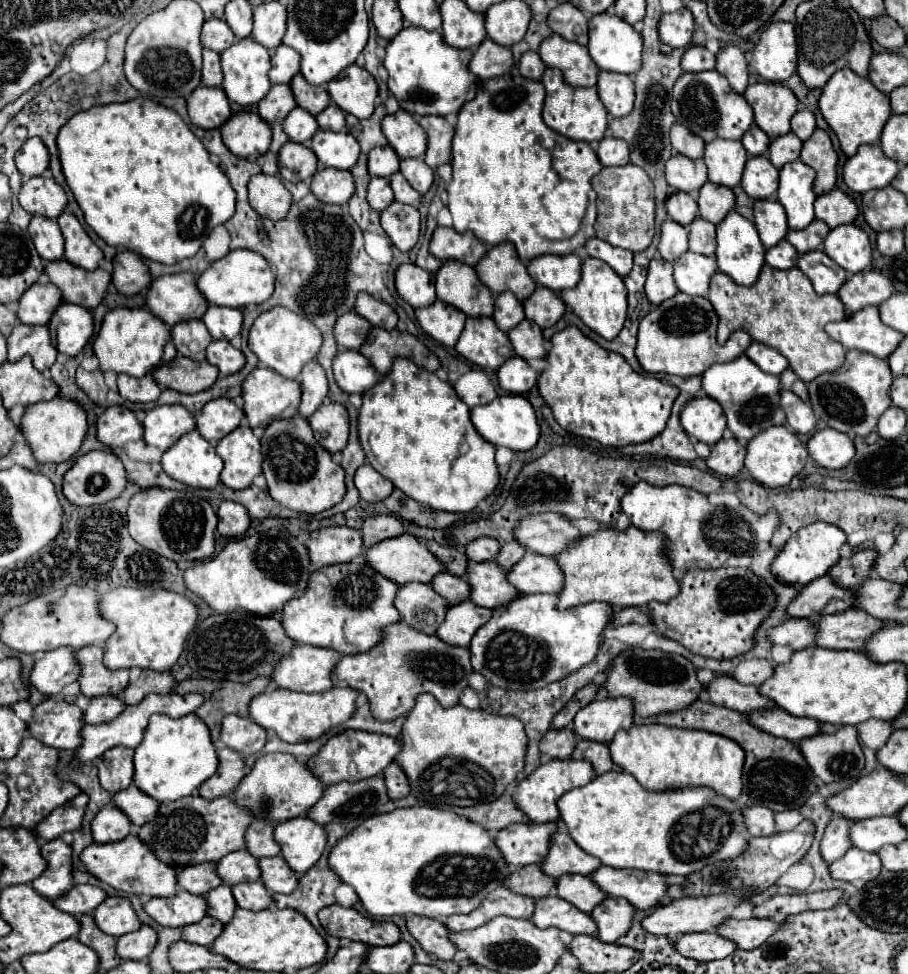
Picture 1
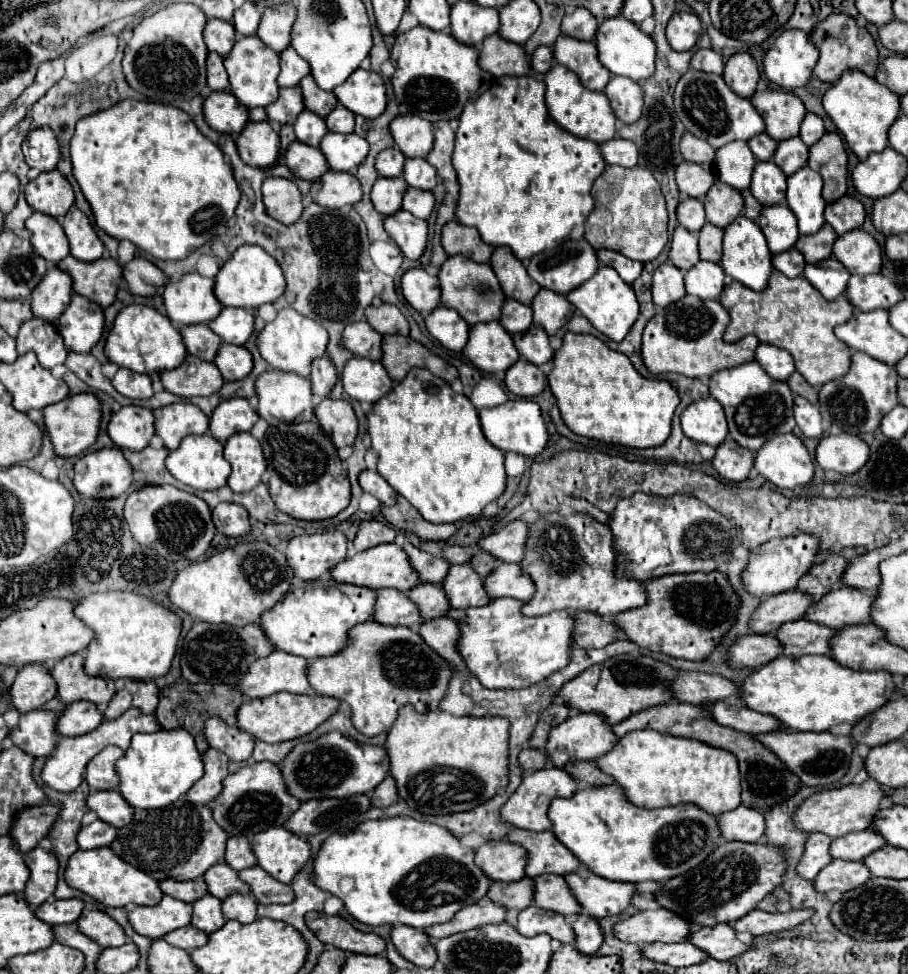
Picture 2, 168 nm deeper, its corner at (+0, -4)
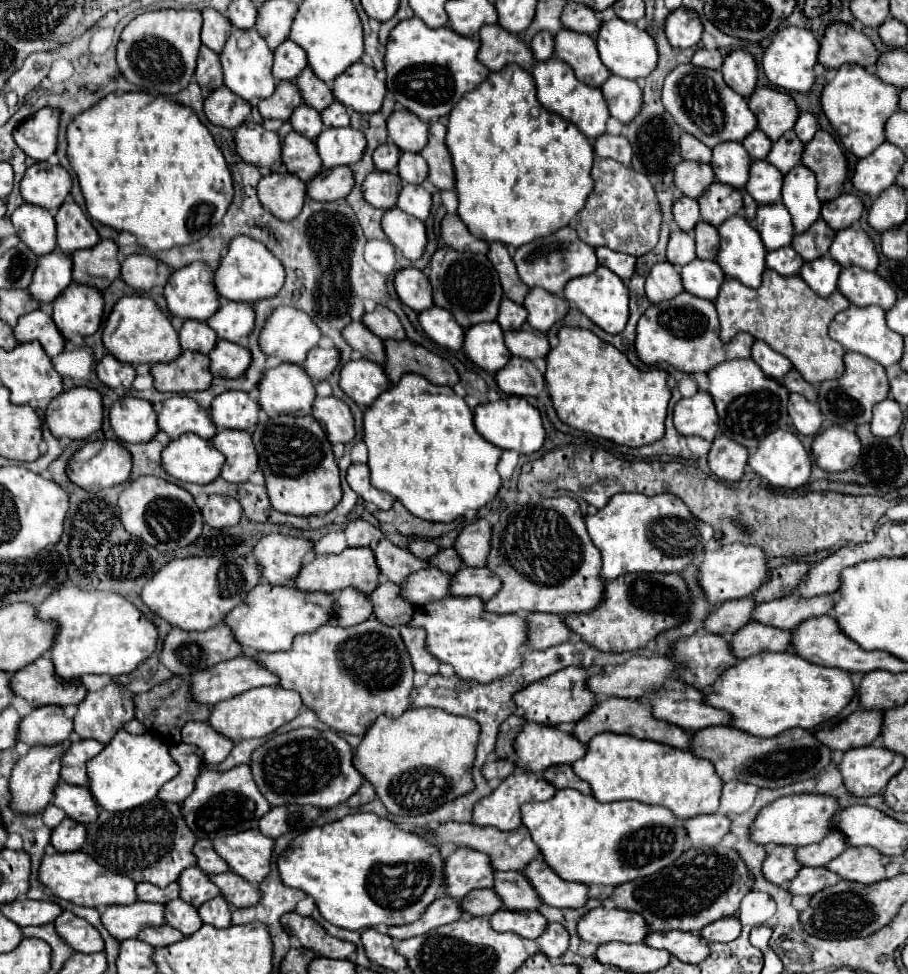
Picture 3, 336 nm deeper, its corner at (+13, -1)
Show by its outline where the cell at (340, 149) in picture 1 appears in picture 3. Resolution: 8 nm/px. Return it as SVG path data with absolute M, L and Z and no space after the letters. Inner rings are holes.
M353 127L325 129L315 143L325 169L357 163L367 147L365 135Z

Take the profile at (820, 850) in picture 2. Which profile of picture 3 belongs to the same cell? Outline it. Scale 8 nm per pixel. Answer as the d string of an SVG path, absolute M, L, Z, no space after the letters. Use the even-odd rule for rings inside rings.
M773 847L767 851L767 857L761 865L763 877L779 887L787 887L789 881L797 875L797 871L801 869L801 865L797 865L797 861L793 861L793 853L795 849L785 849L785 847Z

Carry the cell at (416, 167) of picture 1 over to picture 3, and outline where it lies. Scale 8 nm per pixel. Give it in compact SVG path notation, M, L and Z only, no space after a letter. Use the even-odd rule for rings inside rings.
M401 153L397 173L405 183L423 183L427 179L427 161L419 153Z

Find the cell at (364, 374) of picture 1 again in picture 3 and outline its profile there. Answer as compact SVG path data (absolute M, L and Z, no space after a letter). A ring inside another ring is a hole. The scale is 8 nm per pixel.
M357 359L343 365L339 385L355 403L369 407L383 391L389 389L389 379L381 365Z

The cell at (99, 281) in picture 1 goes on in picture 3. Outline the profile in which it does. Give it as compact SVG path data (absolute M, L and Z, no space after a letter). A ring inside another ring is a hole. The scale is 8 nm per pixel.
M101 239L93 249L81 249L73 253L73 281L107 289L119 277L117 243L113 239Z

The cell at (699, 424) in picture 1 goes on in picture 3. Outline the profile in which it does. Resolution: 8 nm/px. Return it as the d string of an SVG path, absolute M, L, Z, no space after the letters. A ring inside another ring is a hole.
M697 391L689 399L681 399L675 405L673 413L675 427L681 435L697 435L707 441L713 441L719 433L719 419L713 405L713 399L707 391Z

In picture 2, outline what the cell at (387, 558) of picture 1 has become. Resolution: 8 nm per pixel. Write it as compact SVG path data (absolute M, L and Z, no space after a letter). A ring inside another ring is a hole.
M380 544L380 546L374 546L370 550L358 552L352 558L346 558L342 564L332 568L332 578L348 582L348 584L354 582L354 584L368 586L368 588L374 588L374 590L396 588L396 590L402 590L402 592L410 592L420 582L418 572L412 568L410 560L406 558L406 552L396 544Z

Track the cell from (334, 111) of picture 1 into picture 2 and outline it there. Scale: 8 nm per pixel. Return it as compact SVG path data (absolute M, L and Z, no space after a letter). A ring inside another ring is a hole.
M338 104L326 118L324 118L328 132L340 132L340 134L350 134L354 132L354 114Z

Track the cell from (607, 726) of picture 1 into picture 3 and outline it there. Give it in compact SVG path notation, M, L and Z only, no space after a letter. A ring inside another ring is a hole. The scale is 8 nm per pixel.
M525 725L515 737L515 767L523 771L541 773L547 767L573 763L585 755L587 745L579 743L571 733L555 727Z

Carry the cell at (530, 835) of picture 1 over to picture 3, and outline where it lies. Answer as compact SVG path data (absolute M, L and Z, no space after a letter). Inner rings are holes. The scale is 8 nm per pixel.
M455 849L449 857L443 859L443 881L445 881L445 895L461 901L473 889L489 889L493 887L493 867L489 865L489 857L483 853L473 853L471 849Z

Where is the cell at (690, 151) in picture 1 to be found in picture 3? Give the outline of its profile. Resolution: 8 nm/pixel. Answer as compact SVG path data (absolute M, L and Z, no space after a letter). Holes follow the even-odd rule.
M681 133L681 157L689 159L689 161L699 161L699 163L709 163L711 161L711 149L707 145L701 145L701 141L697 141L697 137L689 135L689 133Z

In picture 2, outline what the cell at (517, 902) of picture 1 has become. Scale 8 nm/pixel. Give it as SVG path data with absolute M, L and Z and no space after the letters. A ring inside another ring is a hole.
M482 898L478 900L478 904L472 904L470 908L462 908L462 912L454 916L454 920L446 924L430 926L426 934L432 938L444 938L472 928L482 928L486 924L502 924L506 922L506 916L508 916L508 910L502 904L496 904L490 898Z

